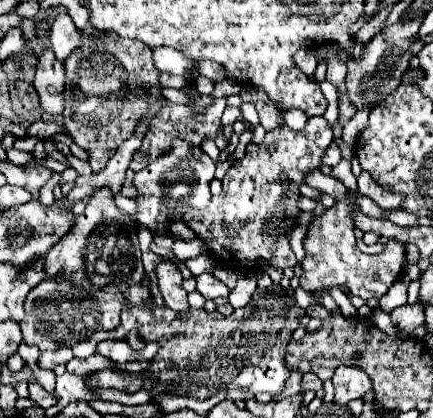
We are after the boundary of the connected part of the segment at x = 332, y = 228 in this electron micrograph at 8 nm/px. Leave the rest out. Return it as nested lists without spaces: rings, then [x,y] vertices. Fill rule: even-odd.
[[[348,190],[348,196],[344,200],[338,200],[332,208],[324,210],[320,216],[312,218],[308,234],[304,238],[304,250],[306,258],[302,262],[302,276],[300,276],[300,286],[304,290],[322,290],[330,286],[348,286],[354,296],[360,296],[364,300],[368,298],[380,298],[388,292],[392,282],[398,278],[398,274],[404,268],[406,262],[406,246],[404,242],[390,238],[384,244],[384,252],[368,256],[362,254],[356,236],[354,236],[354,222],[352,222],[352,212],[358,210],[358,198],[360,192]]]

